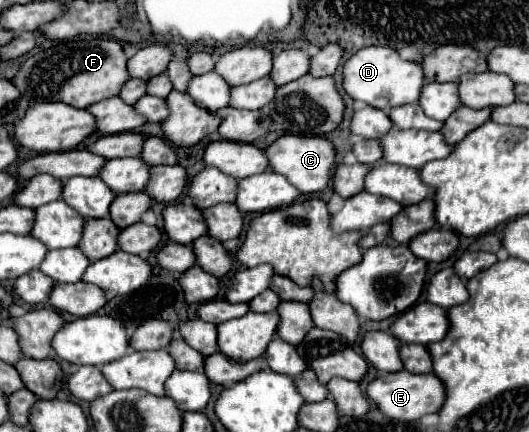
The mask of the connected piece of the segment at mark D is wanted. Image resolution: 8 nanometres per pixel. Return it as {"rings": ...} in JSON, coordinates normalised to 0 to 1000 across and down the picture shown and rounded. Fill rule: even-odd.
{"rings":[[[684,109],[647,150],[647,206],[665,229],[688,234],[730,262],[737,248],[786,238],[798,197],[802,174],[794,146],[756,137],[756,127],[737,109]]]}

